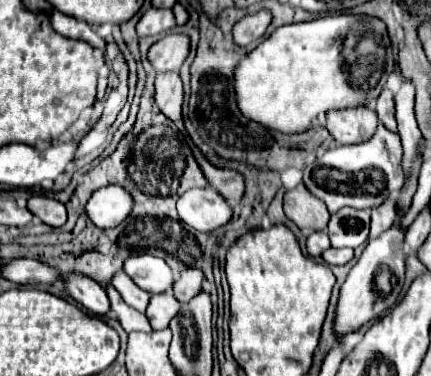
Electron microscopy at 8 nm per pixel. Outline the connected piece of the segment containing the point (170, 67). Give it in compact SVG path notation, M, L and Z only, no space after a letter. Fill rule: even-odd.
M167 34L149 48L147 58L157 72L177 72L187 54L189 38L185 34Z

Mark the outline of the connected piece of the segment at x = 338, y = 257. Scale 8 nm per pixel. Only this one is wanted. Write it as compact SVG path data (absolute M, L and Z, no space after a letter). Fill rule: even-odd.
M329 248L323 252L323 260L327 264L347 264L353 258L353 248Z

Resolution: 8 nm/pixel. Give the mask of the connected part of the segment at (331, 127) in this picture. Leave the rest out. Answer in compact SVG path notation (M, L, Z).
M367 106L327 112L327 130L339 144L361 144L377 130L379 118Z

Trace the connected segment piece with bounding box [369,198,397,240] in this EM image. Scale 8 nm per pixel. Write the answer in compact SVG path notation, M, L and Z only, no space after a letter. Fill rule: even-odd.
M393 198L385 200L379 208L371 210L371 234L369 234L371 240L379 238L383 232L387 232L395 224L397 218L395 218L395 210L391 208L391 200Z

